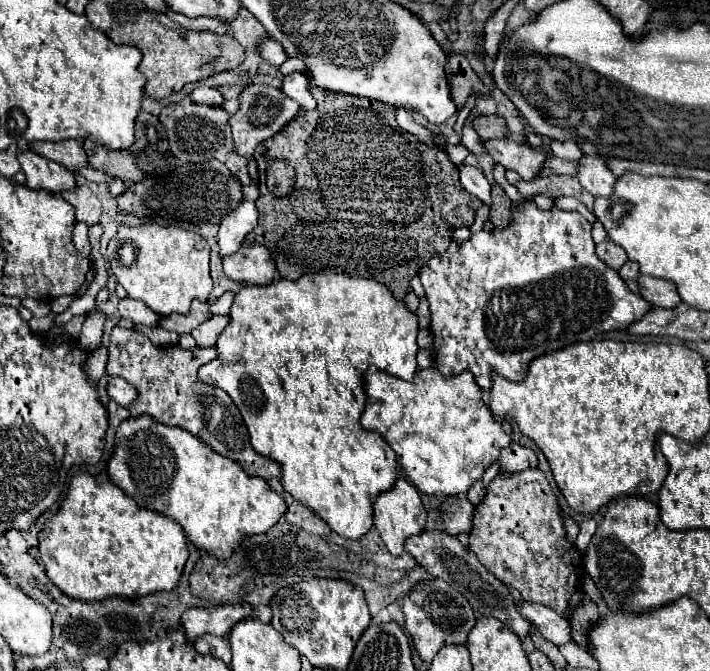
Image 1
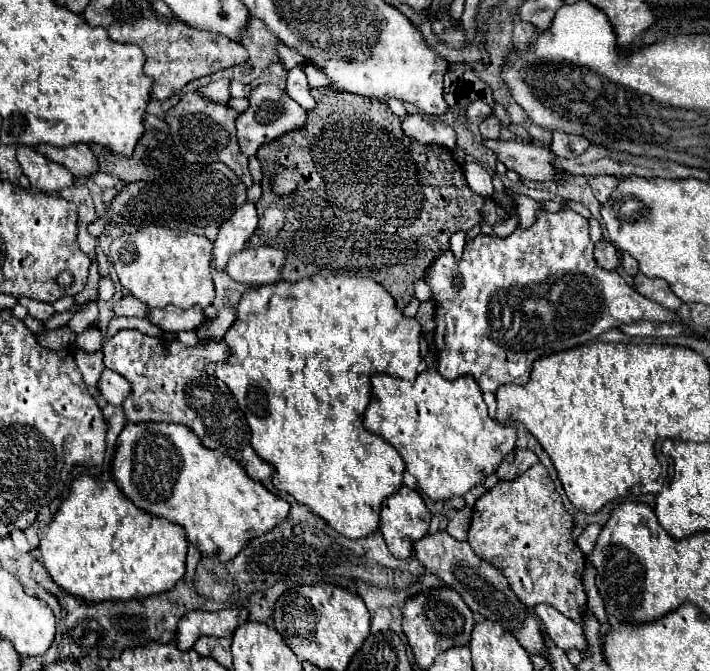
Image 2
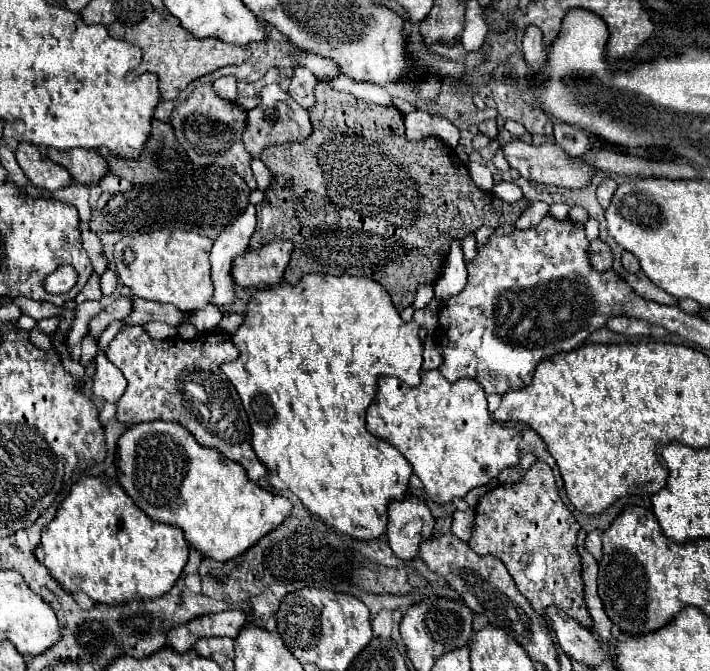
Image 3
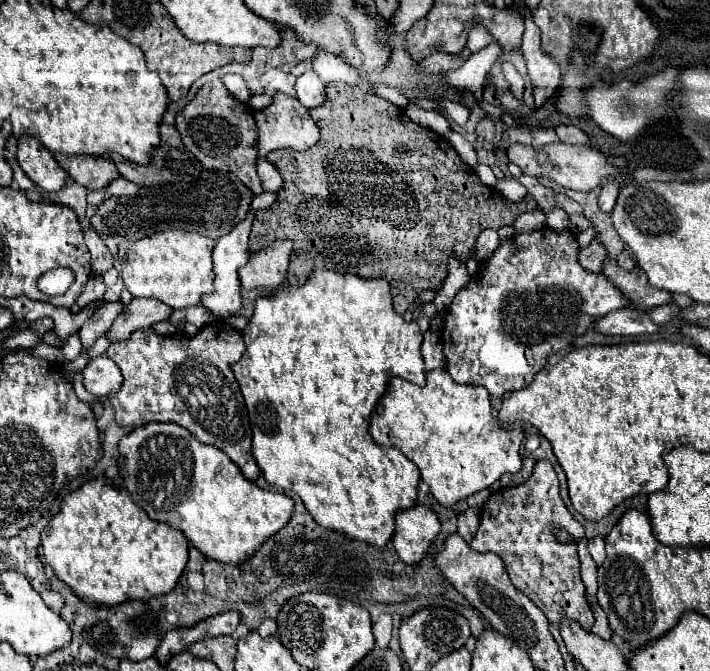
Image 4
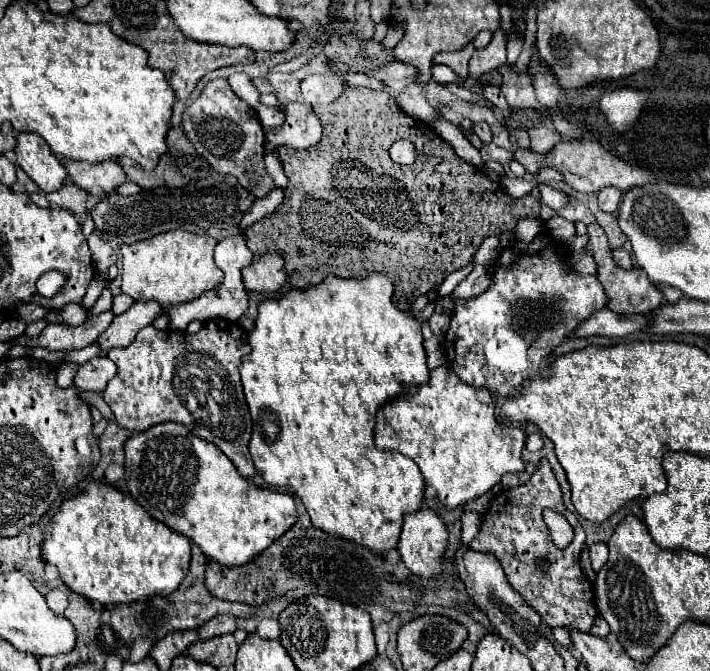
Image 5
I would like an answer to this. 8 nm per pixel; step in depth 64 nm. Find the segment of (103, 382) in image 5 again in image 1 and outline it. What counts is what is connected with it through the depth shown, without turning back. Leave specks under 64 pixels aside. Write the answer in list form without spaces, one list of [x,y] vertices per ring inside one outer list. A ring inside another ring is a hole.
[[[118,376],[110,378],[108,394],[112,396],[112,400],[116,400],[124,408],[128,408],[128,404],[132,404],[132,400],[136,400],[136,390],[132,388],[132,384],[128,384],[126,380],[122,380]]]

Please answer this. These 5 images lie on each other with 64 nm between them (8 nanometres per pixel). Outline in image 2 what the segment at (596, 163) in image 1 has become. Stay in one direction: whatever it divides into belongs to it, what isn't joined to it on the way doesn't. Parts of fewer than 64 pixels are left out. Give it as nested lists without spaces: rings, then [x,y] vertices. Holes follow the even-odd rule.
[[[602,174],[602,176],[586,176],[588,180],[588,186],[592,188],[592,194],[596,196],[598,202],[606,202],[612,194],[612,190],[616,188],[618,184],[618,178],[616,176],[610,176],[610,174]]]

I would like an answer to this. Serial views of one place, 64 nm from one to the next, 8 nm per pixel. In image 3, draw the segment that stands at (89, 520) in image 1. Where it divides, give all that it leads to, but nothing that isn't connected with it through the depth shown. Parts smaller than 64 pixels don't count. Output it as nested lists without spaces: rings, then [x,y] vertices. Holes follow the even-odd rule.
[[[80,478],[54,520],[42,530],[44,566],[70,594],[84,592],[94,602],[122,604],[166,594],[180,578],[188,560],[182,528],[154,522],[114,480]]]

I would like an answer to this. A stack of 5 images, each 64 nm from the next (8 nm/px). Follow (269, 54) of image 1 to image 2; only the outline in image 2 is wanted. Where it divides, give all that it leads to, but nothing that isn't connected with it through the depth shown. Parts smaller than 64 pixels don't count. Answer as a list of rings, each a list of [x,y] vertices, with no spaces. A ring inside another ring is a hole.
[[[278,44],[278,46],[276,46],[276,54],[278,54],[282,66],[286,66],[286,70],[290,70],[290,68],[306,62],[306,58],[304,58],[302,54],[298,54],[298,52],[294,52],[294,50],[288,50],[284,44]]]

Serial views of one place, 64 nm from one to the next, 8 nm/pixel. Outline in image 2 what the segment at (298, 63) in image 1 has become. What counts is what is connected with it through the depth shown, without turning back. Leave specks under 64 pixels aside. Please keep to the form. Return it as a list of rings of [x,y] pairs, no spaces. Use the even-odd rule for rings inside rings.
[[[303,64],[300,67],[305,72],[311,88],[330,87],[330,80],[320,70],[311,64]]]

